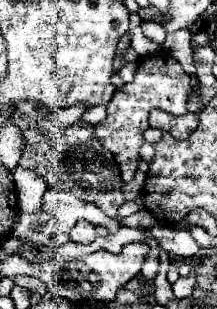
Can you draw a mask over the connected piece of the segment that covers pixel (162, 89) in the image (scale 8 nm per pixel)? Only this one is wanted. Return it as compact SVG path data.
M148 56L138 64L134 80L122 86L112 96L112 100L108 102L106 118L100 124L96 124L94 130L100 144L114 154L114 160L120 168L124 182L130 182L134 178L140 158L138 148L144 144L142 132L148 128L148 112L152 108L160 108L170 114L186 114L188 92L190 92L190 76L184 74L182 66L176 60L158 60L158 56Z

